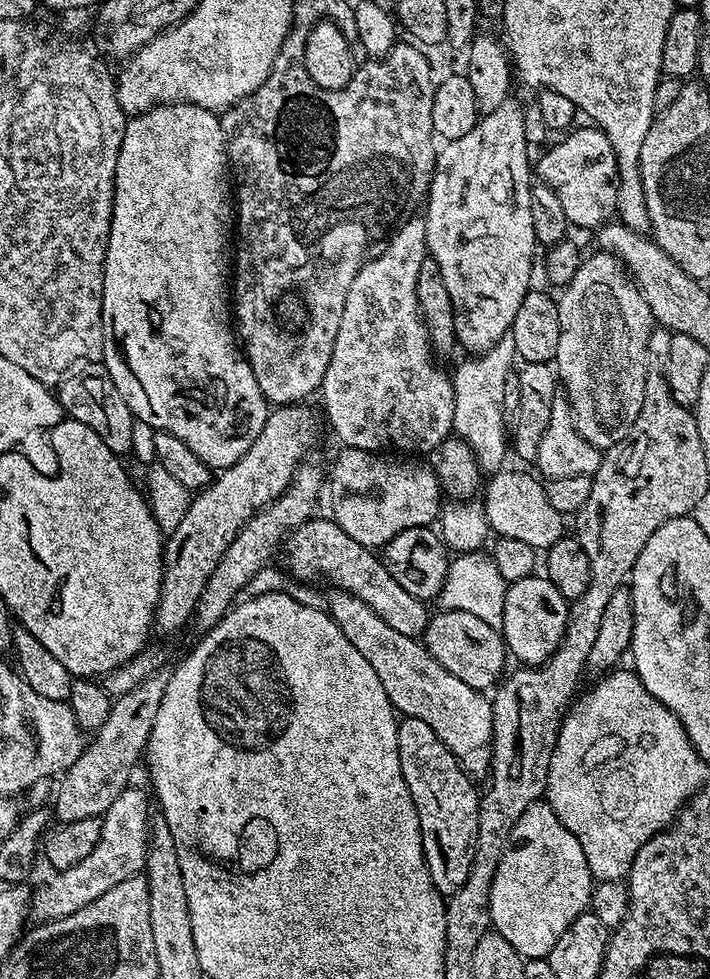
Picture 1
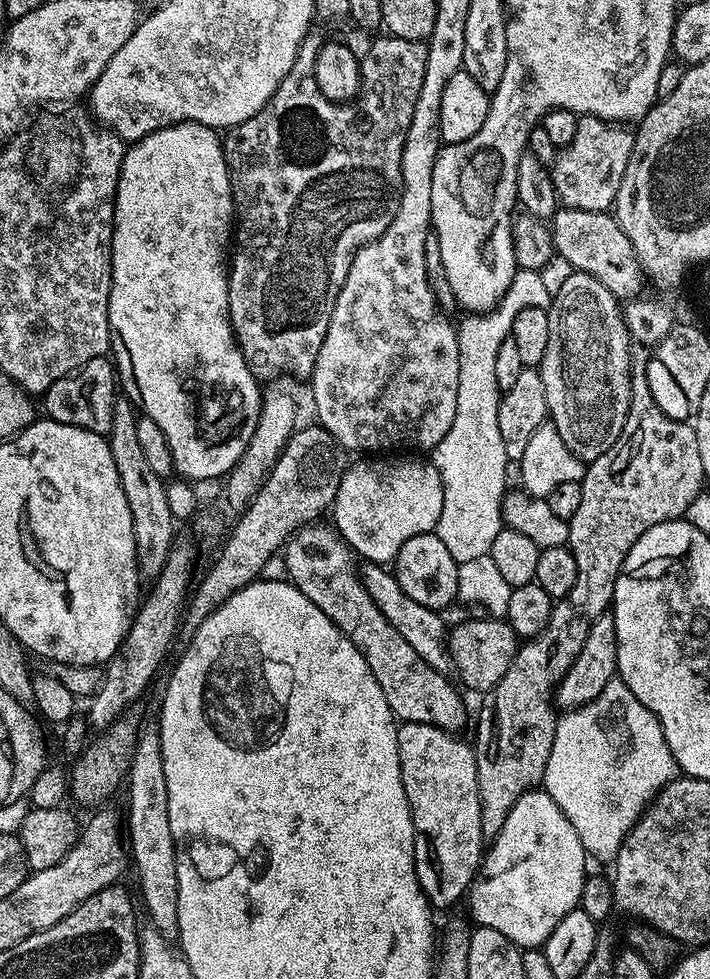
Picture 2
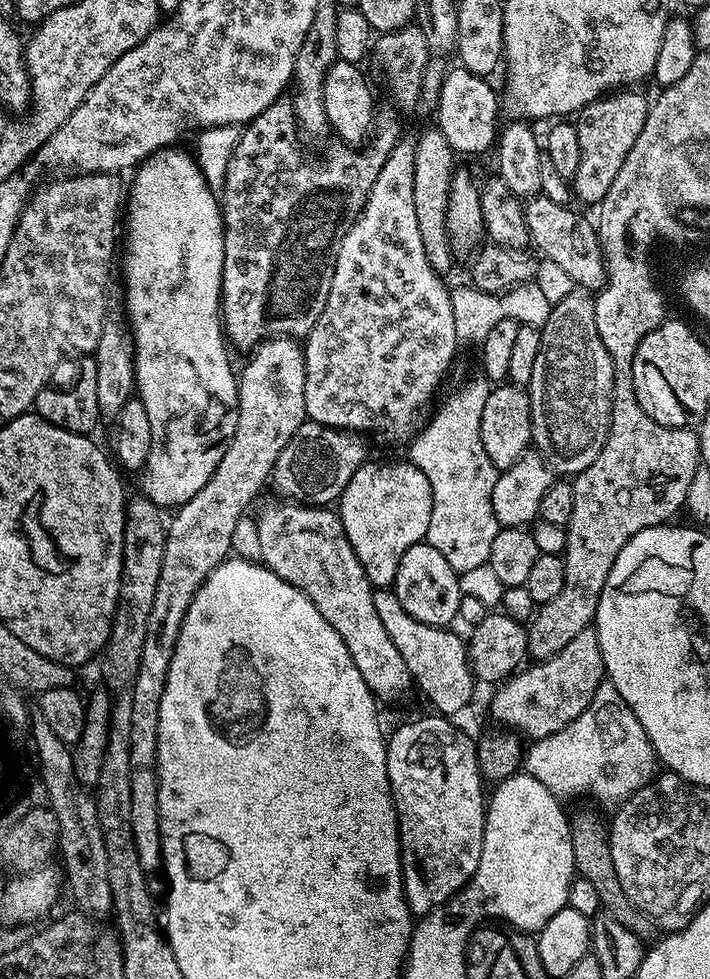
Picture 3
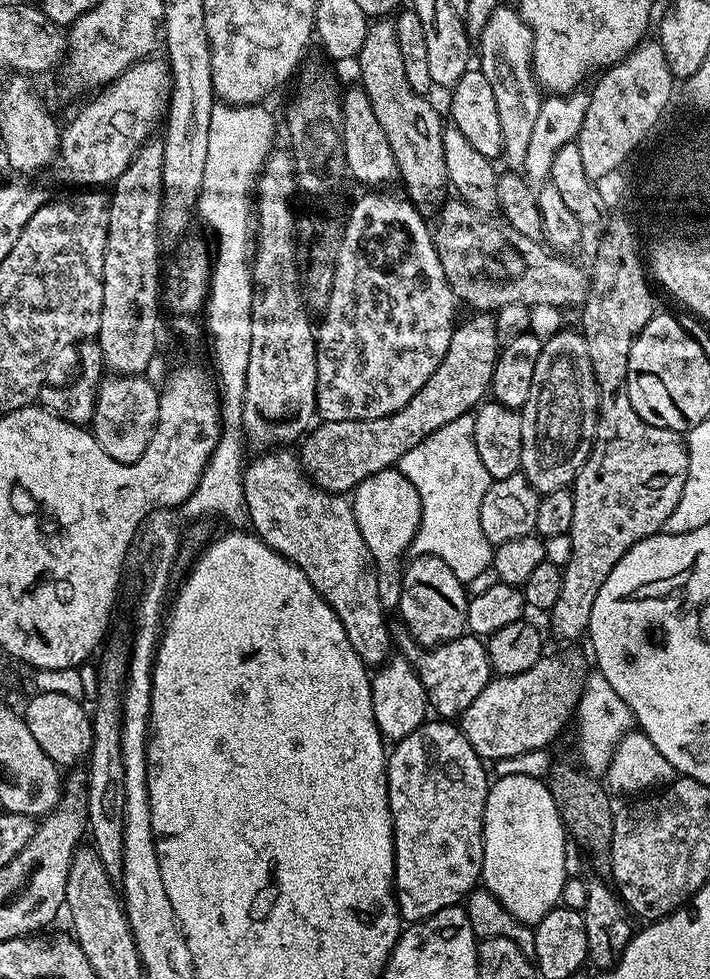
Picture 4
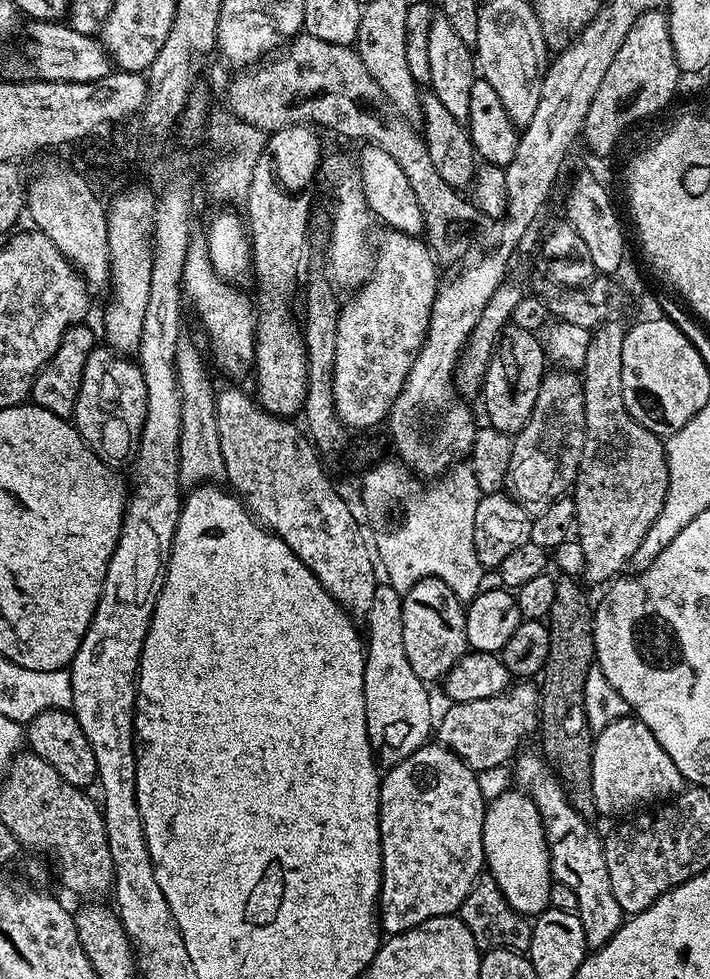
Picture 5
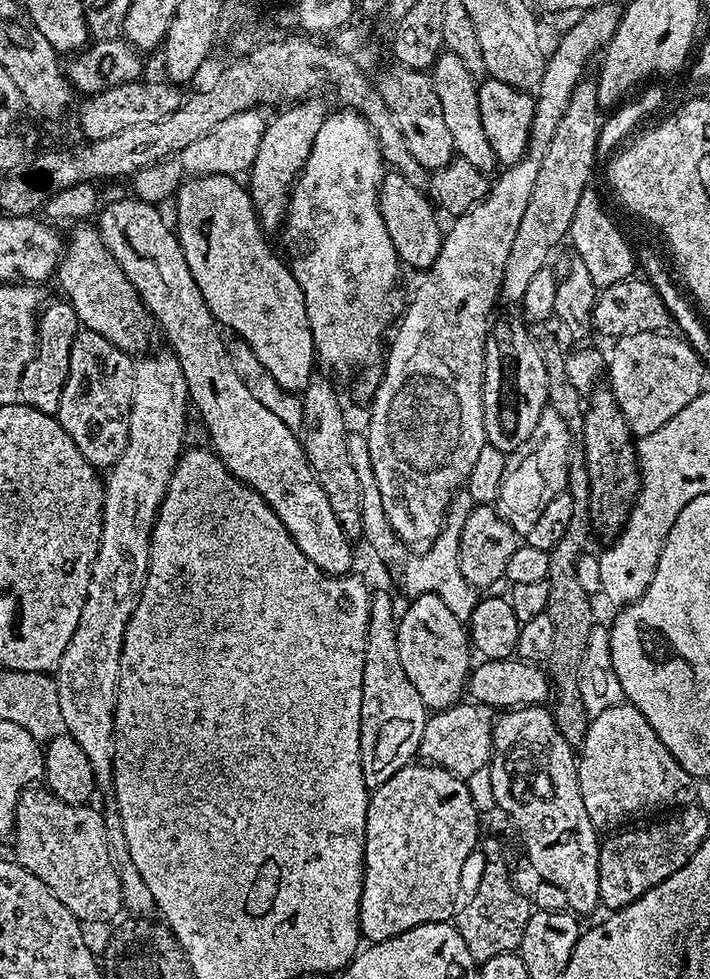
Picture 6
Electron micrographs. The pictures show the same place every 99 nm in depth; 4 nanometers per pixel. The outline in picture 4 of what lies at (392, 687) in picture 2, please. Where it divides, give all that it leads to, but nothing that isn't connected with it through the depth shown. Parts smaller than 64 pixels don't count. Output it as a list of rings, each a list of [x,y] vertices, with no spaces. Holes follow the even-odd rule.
[[[268,450],[257,460],[249,459],[244,471],[244,488],[246,506],[249,507],[250,528],[259,536],[270,550],[282,554],[318,590],[318,594],[338,614],[346,634],[350,638],[350,646],[362,658],[365,666],[379,666],[389,659],[393,651],[394,641],[390,635],[390,624],[384,621],[386,609],[378,602],[378,578],[376,564],[372,560],[370,550],[358,530],[358,522],[352,513],[352,505],[343,495],[327,492],[313,484],[300,467],[300,457],[292,450]]]

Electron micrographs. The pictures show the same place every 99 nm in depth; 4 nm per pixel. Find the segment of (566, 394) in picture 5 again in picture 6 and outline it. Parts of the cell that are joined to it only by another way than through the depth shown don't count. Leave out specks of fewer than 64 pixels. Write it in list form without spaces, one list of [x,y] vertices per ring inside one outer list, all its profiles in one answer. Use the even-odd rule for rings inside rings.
[[[545,407],[538,418],[538,426],[530,430],[530,438],[518,446],[518,450],[507,453],[502,470],[502,486],[495,502],[495,510],[517,534],[527,534],[534,526],[538,514],[546,510],[553,498],[558,498],[568,487],[568,462],[574,455],[572,449],[574,433],[568,429],[562,414]]]

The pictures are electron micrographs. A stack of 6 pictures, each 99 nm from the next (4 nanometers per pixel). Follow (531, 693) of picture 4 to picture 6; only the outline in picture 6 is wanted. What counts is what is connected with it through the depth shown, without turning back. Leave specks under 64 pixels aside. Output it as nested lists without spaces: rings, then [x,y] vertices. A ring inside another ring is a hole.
[[[457,702],[433,711],[422,730],[418,753],[421,761],[445,768],[461,778],[487,768],[492,758],[493,709],[475,702]]]

